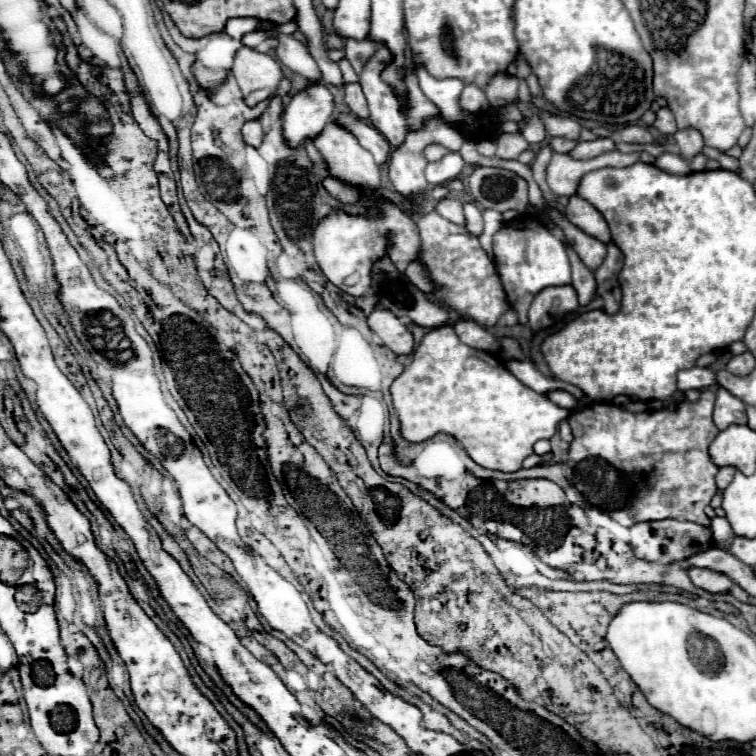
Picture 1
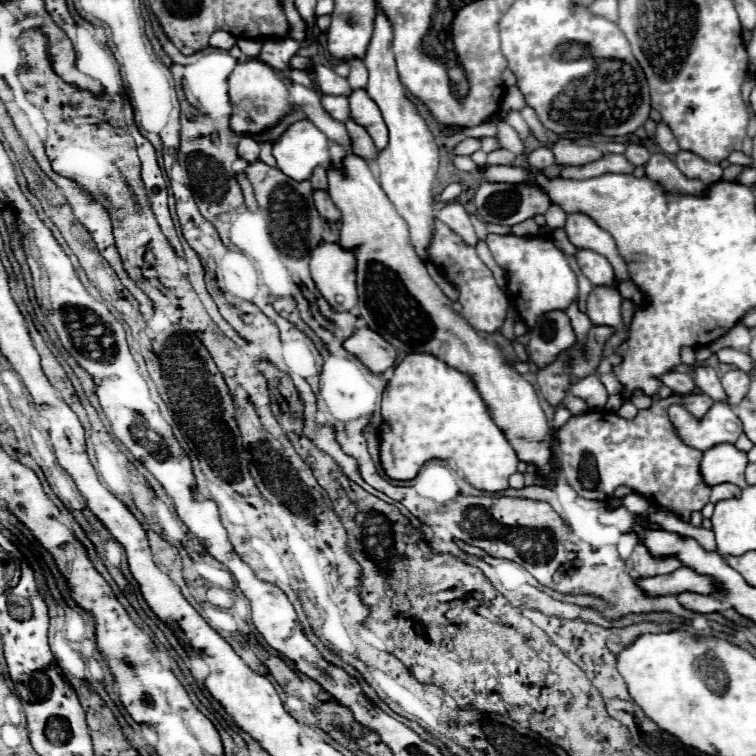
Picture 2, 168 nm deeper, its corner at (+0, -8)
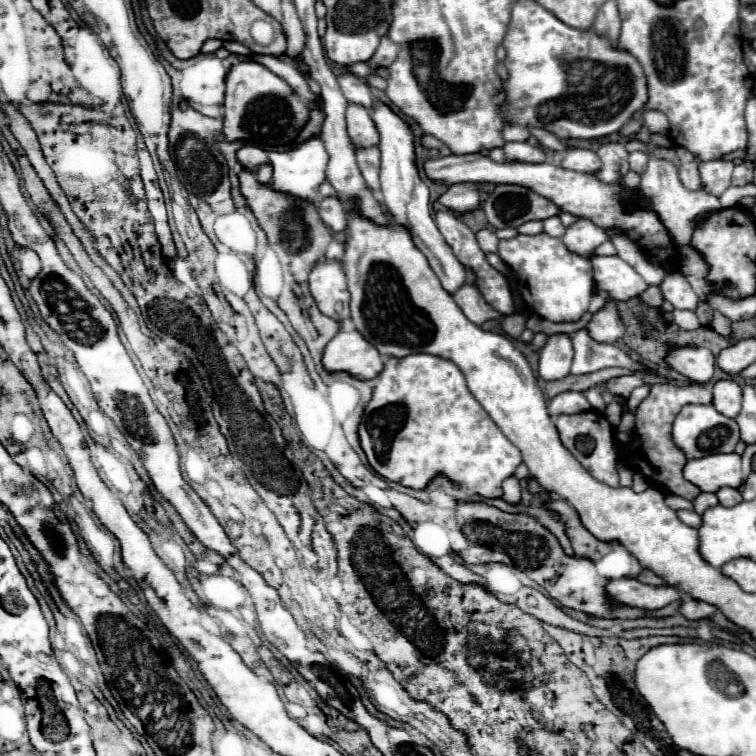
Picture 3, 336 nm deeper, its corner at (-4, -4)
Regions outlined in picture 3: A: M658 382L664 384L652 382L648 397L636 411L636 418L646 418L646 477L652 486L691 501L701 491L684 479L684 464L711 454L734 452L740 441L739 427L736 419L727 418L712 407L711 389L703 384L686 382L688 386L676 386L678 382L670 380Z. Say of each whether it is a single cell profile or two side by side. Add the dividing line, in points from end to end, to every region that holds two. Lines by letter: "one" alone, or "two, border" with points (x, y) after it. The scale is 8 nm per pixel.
A: two, border (710, 403), (685, 404), (675, 415), (671, 423), (671, 440), (682, 452), (686, 461)

